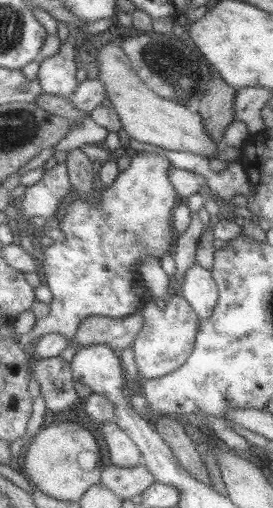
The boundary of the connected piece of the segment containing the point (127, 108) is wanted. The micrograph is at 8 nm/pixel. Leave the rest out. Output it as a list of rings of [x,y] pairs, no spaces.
[[[119,42],[102,46],[96,58],[99,63],[97,78],[105,83],[109,92],[107,99],[112,101],[114,111],[119,113],[125,131],[137,147],[156,145],[166,150],[195,153],[208,159],[216,157],[217,152],[222,150],[222,142],[216,144],[209,138],[200,112],[189,111],[185,104],[178,101],[164,99],[144,83]]]

